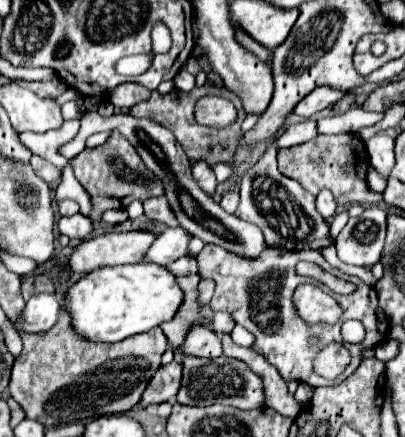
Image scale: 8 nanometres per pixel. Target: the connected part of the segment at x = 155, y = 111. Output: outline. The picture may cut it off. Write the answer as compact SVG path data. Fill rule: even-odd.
M206 80L204 86L194 88L192 92L182 92L182 90L176 90L176 88L174 88L172 92L168 92L168 94L162 96L162 94L158 94L158 90L154 90L152 96L150 96L146 102L140 102L140 104L132 106L132 108L130 108L130 114L136 116L136 118L150 118L150 120L154 120L154 122L158 122L158 124L170 128L170 132L172 132L172 134L176 136L176 140L182 144L182 148L184 148L186 156L190 158L190 162L206 160L210 166L214 166L216 162L228 162L228 164L232 162L232 154L234 154L234 150L236 150L234 144L236 144L238 138L241 138L244 134L241 129L241 124L246 118L240 100L238 100L232 92L228 92L228 90L222 88L222 86L216 86L216 84L210 82L210 80ZM214 90L216 90L218 96L228 98L228 100L236 106L236 110L238 110L238 120L236 120L234 124L230 124L228 128L202 126L202 124L198 124L198 122L194 120L194 104L196 104L196 100L202 98L202 96L206 96L206 94L214 94Z

